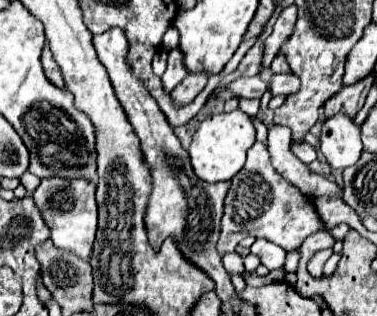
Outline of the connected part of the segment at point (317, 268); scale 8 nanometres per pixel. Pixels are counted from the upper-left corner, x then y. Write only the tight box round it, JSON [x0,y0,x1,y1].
[307,248,333,276]

